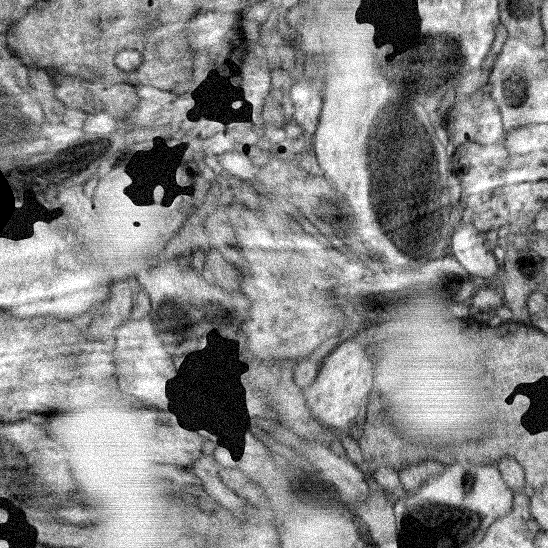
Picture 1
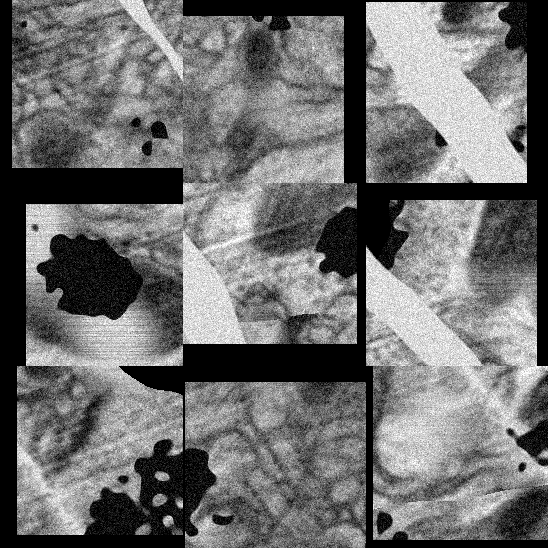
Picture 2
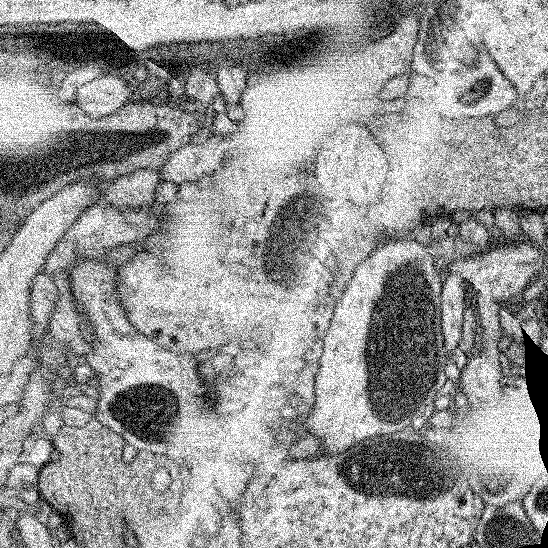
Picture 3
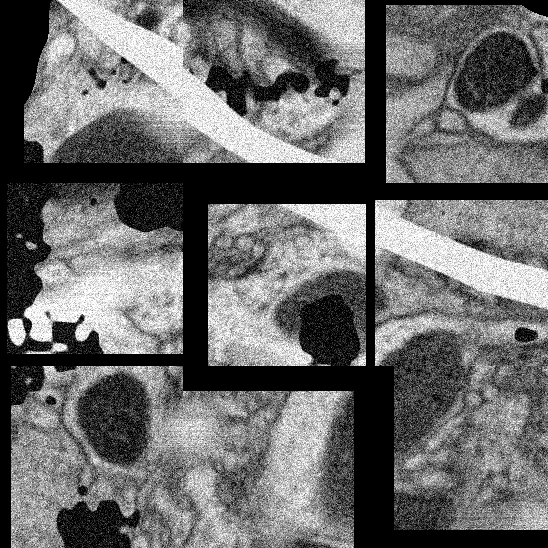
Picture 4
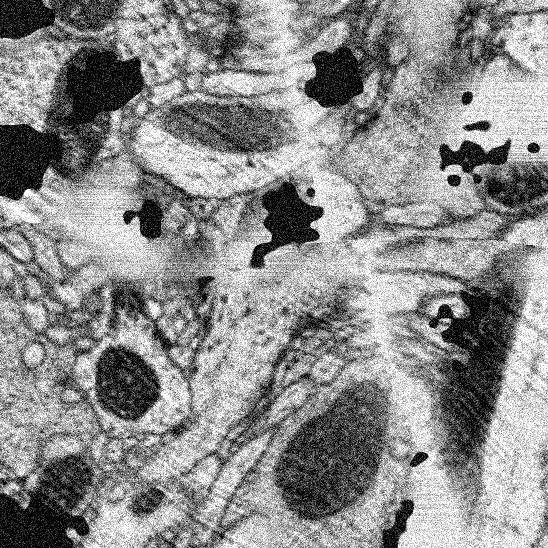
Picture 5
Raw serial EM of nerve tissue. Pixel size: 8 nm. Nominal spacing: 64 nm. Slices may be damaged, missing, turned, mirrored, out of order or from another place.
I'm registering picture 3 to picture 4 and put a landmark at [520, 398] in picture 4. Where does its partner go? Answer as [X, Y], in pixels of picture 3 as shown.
[490, 363]

